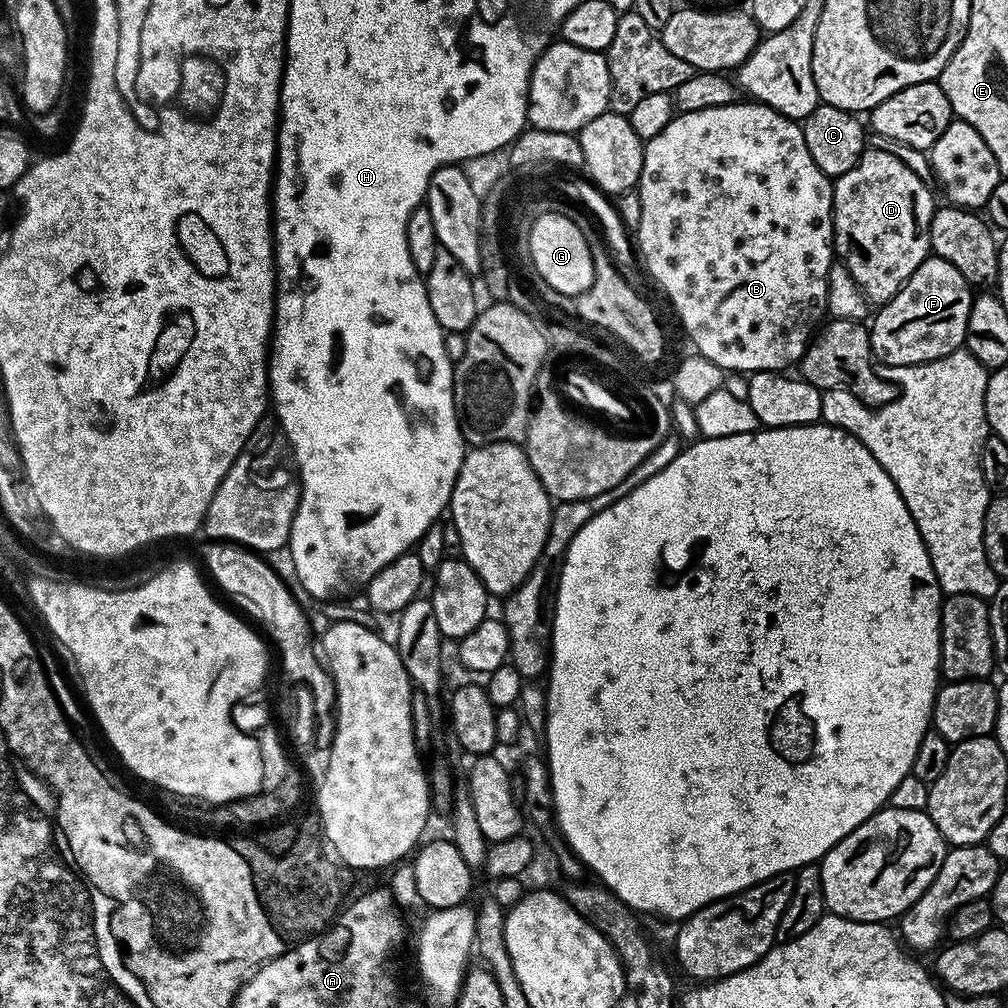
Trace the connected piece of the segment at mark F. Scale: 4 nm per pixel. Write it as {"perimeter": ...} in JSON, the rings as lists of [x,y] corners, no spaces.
{"perimeter":[[[928,255],[918,270],[910,274],[898,294],[879,305],[877,312],[880,313],[871,317],[868,337],[873,357],[881,365],[893,368],[925,364],[951,352],[961,351],[968,333],[973,295],[972,285],[962,278],[962,274],[958,274],[955,266],[950,266],[950,262],[941,256]]]}

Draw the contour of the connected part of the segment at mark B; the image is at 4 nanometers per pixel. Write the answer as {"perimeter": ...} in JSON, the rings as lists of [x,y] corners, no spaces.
{"perimeter":[[[737,102],[710,110],[694,110],[673,115],[662,134],[646,141],[638,185],[642,218],[638,227],[634,229],[634,236],[640,243],[640,256],[644,259],[649,274],[660,283],[661,290],[668,295],[673,310],[680,315],[680,320],[684,323],[693,346],[696,347],[694,349],[700,356],[718,365],[728,374],[751,374],[758,371],[783,373],[791,364],[792,367],[799,365],[828,311],[828,271],[834,263],[833,181],[826,174],[822,174],[818,166],[814,166],[814,158],[810,158],[810,150],[806,150],[803,127],[797,121],[767,108],[765,104],[744,103],[748,104]]]}

